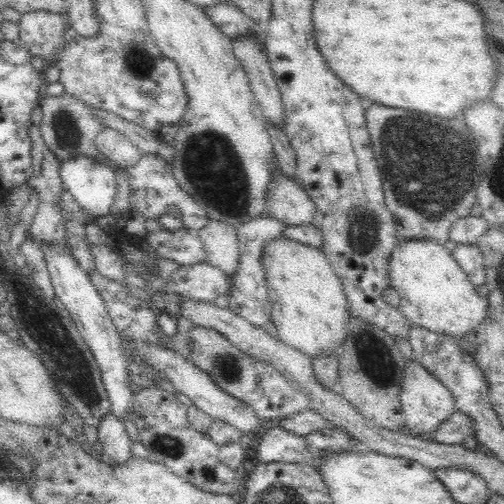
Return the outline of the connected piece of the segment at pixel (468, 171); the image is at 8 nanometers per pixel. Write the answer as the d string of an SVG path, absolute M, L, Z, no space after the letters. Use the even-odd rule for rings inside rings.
M367 103L365 110L366 128L369 132L371 147L383 182L390 182L390 190L396 200L424 212L426 216L446 216L446 220L460 220L462 206L472 206L478 200L476 189L484 176L484 165L472 148L475 140L469 128L460 120L448 120L446 116L428 112L407 111L383 107L378 103Z

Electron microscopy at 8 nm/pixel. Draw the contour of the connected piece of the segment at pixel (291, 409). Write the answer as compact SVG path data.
M194 325L189 330L189 341L190 360L204 370L223 392L246 403L264 423L269 420L282 420L308 409L308 397L292 388L290 382L276 367L242 352L227 339L227 336L213 328Z

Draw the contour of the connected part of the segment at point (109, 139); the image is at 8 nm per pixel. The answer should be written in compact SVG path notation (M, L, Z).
M107 126L98 132L94 145L98 152L104 154L108 160L112 160L119 168L126 169L136 164L142 156L138 147L134 146L128 137Z

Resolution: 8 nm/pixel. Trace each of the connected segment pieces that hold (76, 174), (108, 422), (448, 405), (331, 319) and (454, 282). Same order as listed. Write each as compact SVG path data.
M74 156L60 165L63 188L76 202L96 217L110 215L116 196L115 170L92 156Z
M108 412L97 427L97 440L102 444L103 452L117 464L124 464L133 456L131 440L122 423L123 421Z
M415 360L406 362L399 399L405 418L403 431L414 437L416 437L416 434L428 434L428 432L436 430L440 424L444 423L446 418L457 411L452 393Z
M286 236L269 242L263 250L265 252L261 256L263 256L267 292L272 309L272 322L276 325L278 338L312 360L320 354L332 354L335 351L339 354L342 342L348 336L346 321L351 318L351 315L346 293L342 290L342 282L334 273L323 250L300 244Z
M430 239L397 241L389 260L389 282L401 296L399 312L411 324L460 339L487 318L486 298L476 293L454 259L451 246Z

